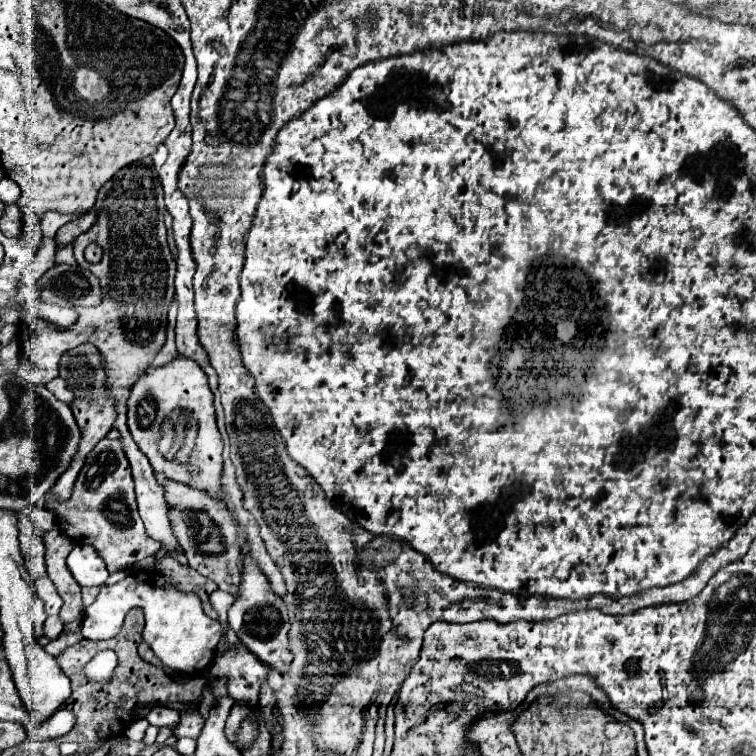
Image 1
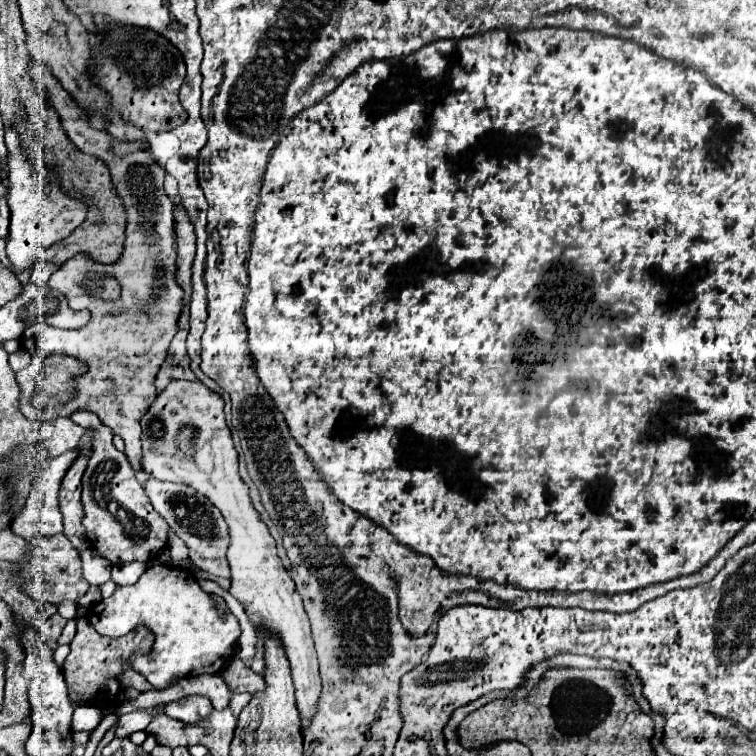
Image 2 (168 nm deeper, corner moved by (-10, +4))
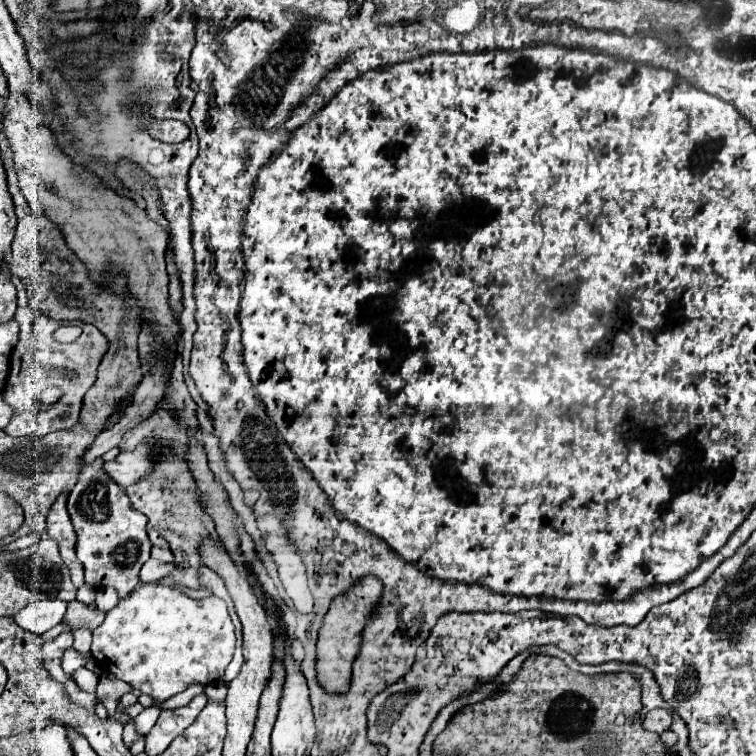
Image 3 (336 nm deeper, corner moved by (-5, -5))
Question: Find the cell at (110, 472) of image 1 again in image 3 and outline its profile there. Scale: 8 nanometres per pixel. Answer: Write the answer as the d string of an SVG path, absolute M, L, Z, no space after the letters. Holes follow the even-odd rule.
M102 459L86 465L76 487L68 495L68 515L76 529L76 557L84 565L84 581L94 587L114 587L118 597L126 597L140 583L140 567L150 557L150 541L146 533L146 517L138 513L126 493L106 477Z

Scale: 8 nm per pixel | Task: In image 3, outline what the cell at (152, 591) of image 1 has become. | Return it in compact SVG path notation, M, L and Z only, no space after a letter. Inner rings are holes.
M148 583L122 599L106 613L104 623L96 627L92 635L92 655L96 661L155 701L155 705L145 708L135 718L136 730L142 736L155 725L162 711L161 702L182 693L188 685L210 685L220 681L226 665L232 661L236 645L234 625L222 599L190 599L178 589L156 583Z

